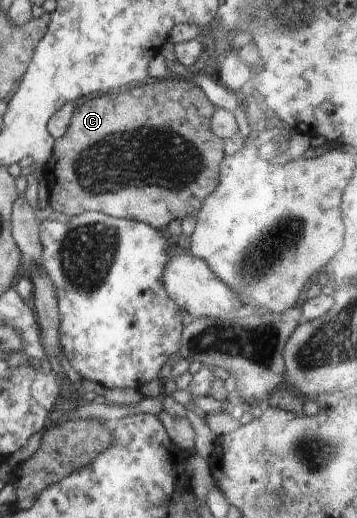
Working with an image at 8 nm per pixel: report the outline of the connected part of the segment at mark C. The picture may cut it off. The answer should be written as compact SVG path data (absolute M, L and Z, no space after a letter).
M182 79L142 83L142 87L78 99L74 102L68 130L54 139L52 155L42 168L49 190L48 205L63 215L78 215L92 209L114 217L136 219L162 229L162 233L173 220L184 220L188 215L196 217L202 201L220 183L224 145L208 127L212 113L214 106L208 103L204 91L193 81Z

